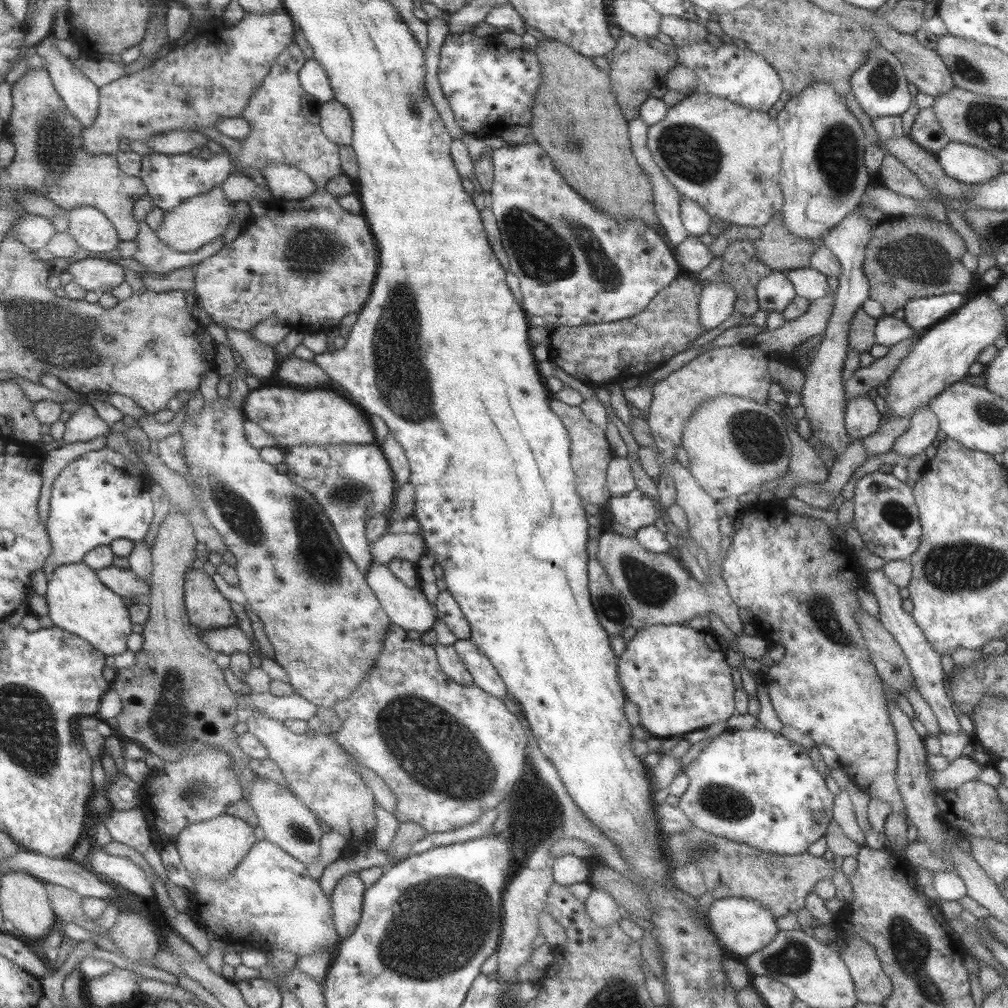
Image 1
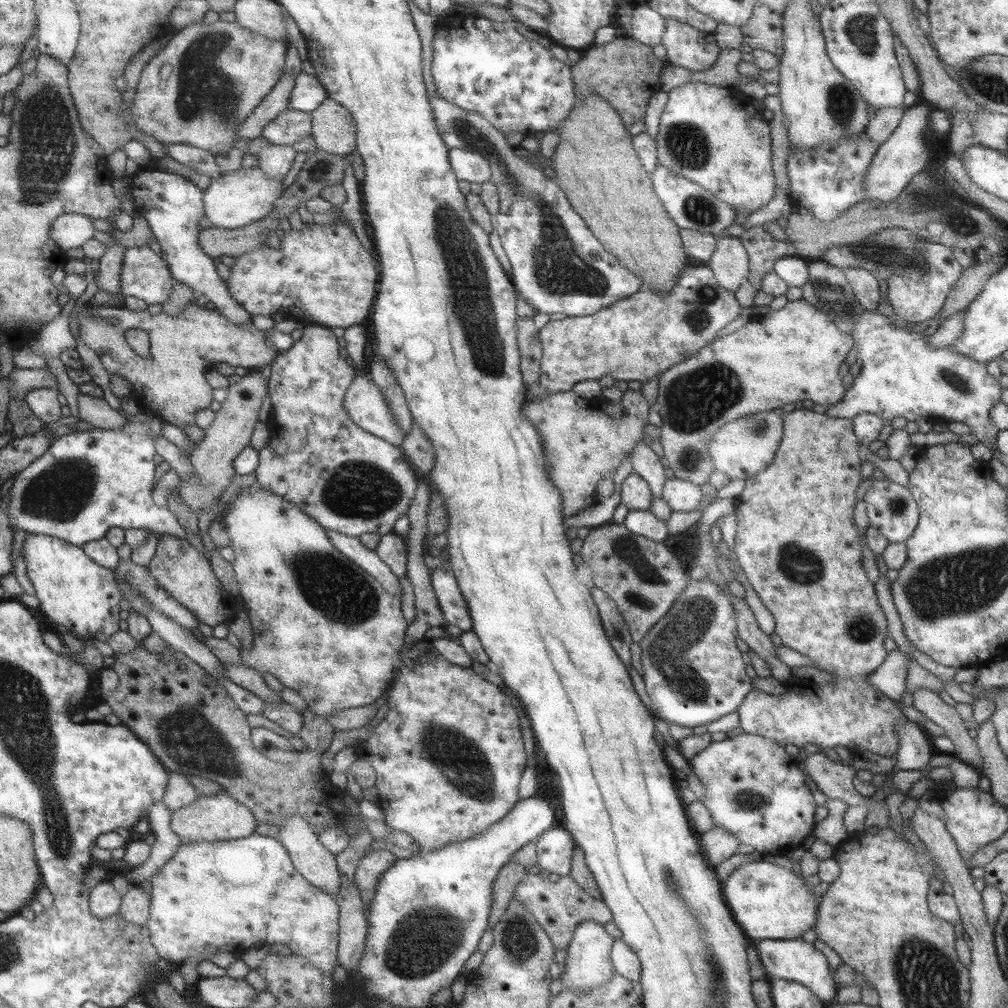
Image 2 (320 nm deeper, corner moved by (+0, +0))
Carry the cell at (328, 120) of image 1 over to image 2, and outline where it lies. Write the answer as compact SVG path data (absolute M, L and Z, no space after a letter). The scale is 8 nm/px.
M325 97L325 100L322 100L319 106L316 106L315 110L310 112L310 117L312 118L310 137L315 141L315 146L319 150L329 154L336 154L340 157L348 155L355 150L355 121L351 113L343 105L340 105L332 98Z

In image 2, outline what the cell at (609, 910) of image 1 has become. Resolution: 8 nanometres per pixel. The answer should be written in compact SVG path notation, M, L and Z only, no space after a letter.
M592 920L580 922L573 931L572 939L566 948L563 973L560 982L564 991L571 993L576 990L587 990L604 984L613 976L613 965L610 961L610 948L614 938L609 936L601 924Z

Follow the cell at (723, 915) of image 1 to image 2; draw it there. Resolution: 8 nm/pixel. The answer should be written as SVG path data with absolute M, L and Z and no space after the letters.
M770 856L755 858L753 862L739 864L721 886L721 894L745 936L755 943L764 938L793 939L811 930L817 920L818 904L804 878L773 863Z

